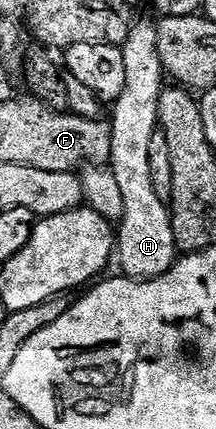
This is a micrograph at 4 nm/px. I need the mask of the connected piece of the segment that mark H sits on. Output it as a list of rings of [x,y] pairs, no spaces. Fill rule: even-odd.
[[[136,22],[131,28],[127,42],[121,48],[125,57],[125,89],[121,89],[121,97],[113,100],[115,107],[109,116],[111,125],[111,162],[109,164],[113,177],[117,177],[117,186],[121,189],[123,217],[117,223],[117,263],[128,279],[156,279],[167,274],[167,270],[175,264],[177,248],[173,237],[173,225],[168,204],[157,197],[153,189],[153,173],[149,170],[149,144],[157,134],[159,126],[159,95],[165,90],[165,72],[159,60],[157,49],[157,26],[154,22]]]

